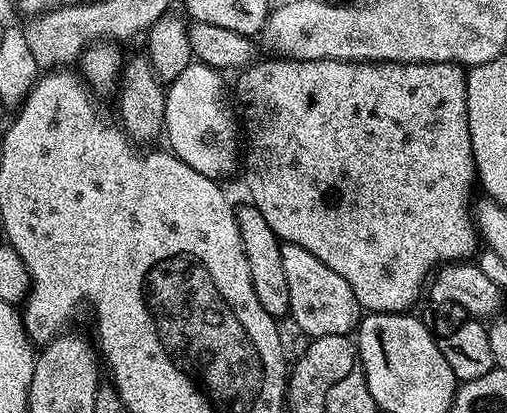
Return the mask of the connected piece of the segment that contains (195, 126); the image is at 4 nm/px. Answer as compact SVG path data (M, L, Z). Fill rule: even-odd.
M197 61L188 65L180 77L166 87L166 129L169 150L184 165L192 165L196 173L215 181L226 178L240 167L240 119L235 108L226 100L223 72Z

